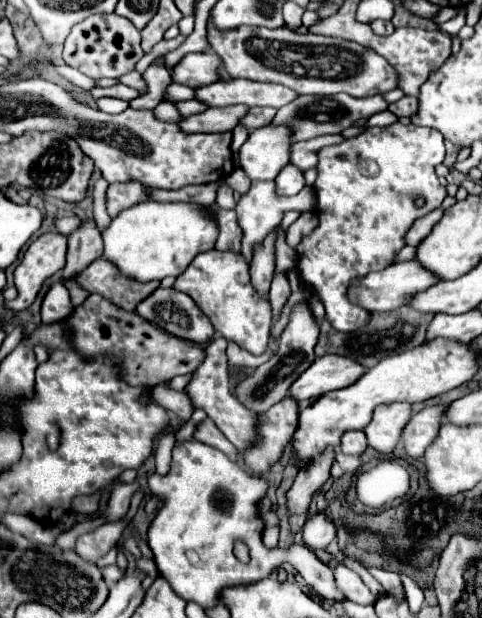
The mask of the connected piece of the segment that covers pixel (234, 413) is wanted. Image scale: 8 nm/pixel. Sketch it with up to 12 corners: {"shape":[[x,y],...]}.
{"shape":[[212,339],[186,385],[224,437],[246,449],[258,417],[228,385],[226,339]]}

